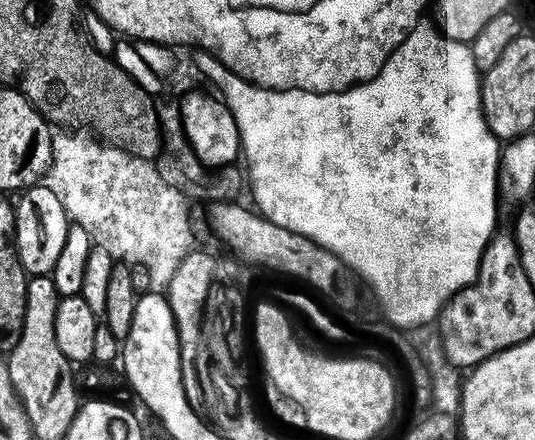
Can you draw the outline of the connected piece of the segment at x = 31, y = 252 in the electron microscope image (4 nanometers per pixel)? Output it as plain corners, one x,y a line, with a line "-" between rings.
41,183
25,192
19,198
16,210
16,250
20,262
29,278
46,277
55,274
58,263
68,250
70,220
61,201
61,194
55,188
47,189

